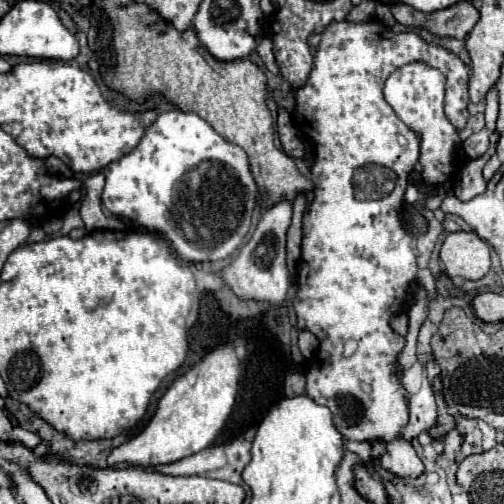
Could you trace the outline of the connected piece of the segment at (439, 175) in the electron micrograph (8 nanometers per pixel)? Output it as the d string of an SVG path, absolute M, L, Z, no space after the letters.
M411 62L405 64L401 68L397 68L385 82L385 100L387 104L393 108L393 112L419 136L421 142L421 150L419 150L419 164L423 168L423 182L427 186L443 186L447 184L451 188L453 184L453 174L455 174L455 166L453 166L453 158L455 158L455 150L461 144L459 132L457 128L449 122L449 118L443 112L443 104L445 104L445 74L441 74L441 70L427 66L425 62Z

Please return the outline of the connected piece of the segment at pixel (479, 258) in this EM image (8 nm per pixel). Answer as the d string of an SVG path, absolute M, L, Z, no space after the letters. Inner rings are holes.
M453 232L445 238L441 246L441 262L449 278L461 276L465 280L481 280L491 268L491 256L487 244L475 232Z

